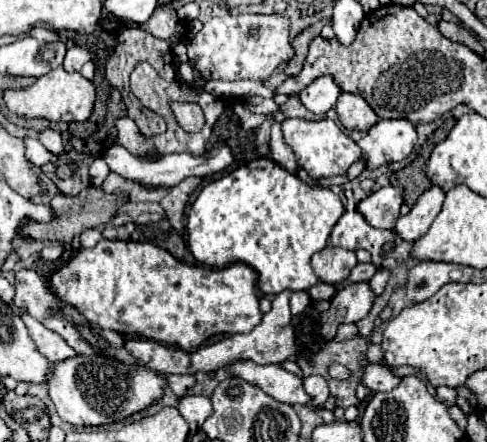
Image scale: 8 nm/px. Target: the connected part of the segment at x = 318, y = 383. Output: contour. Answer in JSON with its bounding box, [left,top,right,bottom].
[304,375,330,409]

